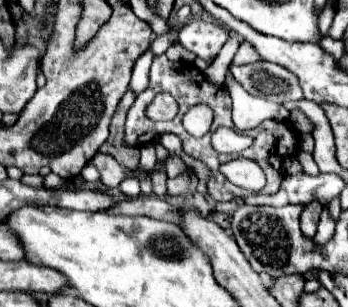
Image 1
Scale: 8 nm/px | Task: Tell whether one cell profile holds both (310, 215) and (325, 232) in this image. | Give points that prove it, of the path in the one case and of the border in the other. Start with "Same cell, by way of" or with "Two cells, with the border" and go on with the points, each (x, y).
Two cells, with the border (312, 239), (316, 235), (322, 212), (326, 209)

